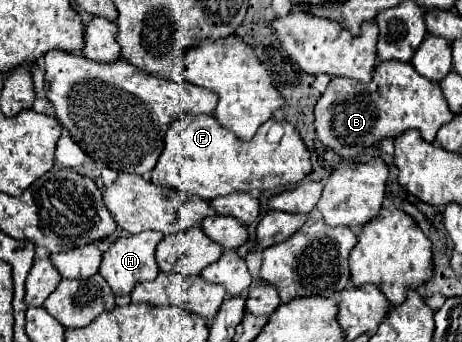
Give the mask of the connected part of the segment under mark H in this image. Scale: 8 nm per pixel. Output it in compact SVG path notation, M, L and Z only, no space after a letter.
M147 230L135 236L127 236L127 238L119 238L115 244L111 244L111 248L103 254L101 260L101 268L99 274L107 280L107 284L111 286L111 290L115 292L115 296L127 296L133 292L135 284L139 282L147 282L147 280L155 280L155 276L159 274L159 266L155 260L155 248L161 242L163 234L155 232L155 230Z

